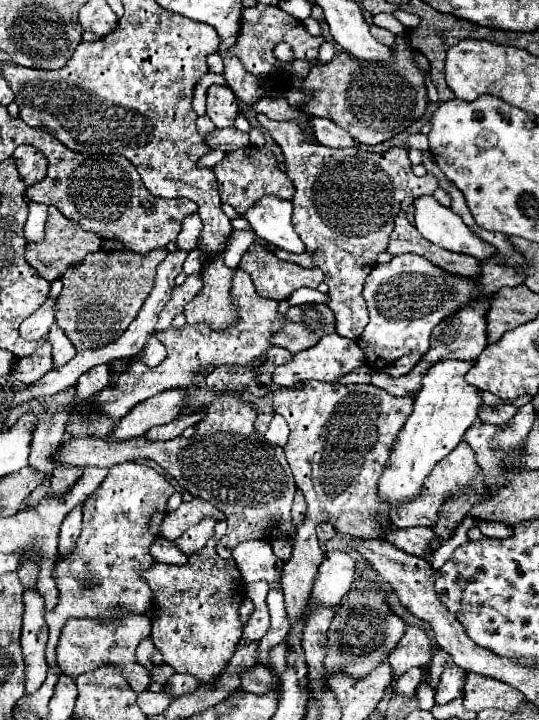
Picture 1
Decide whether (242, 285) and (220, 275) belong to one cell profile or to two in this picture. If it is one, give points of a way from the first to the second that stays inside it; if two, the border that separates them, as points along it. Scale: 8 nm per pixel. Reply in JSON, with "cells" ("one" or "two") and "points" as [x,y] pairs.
{"cells":"two","points":[[186,324],[206,323],[209,327],[214,328],[214,330],[225,330],[231,323],[235,322],[236,309],[230,298],[234,270]]}

